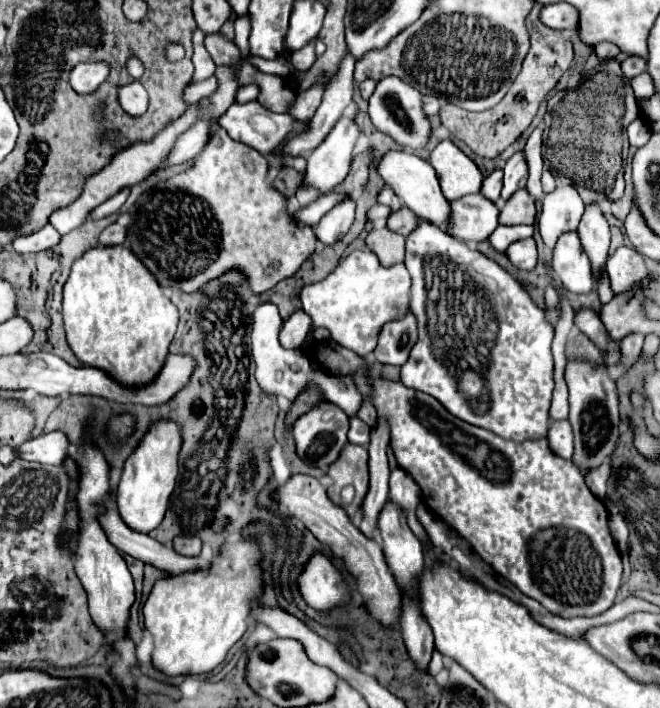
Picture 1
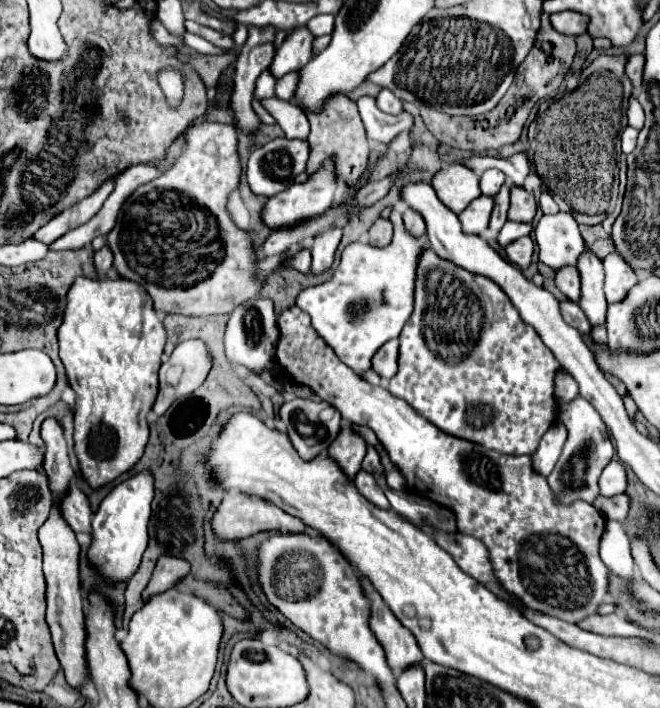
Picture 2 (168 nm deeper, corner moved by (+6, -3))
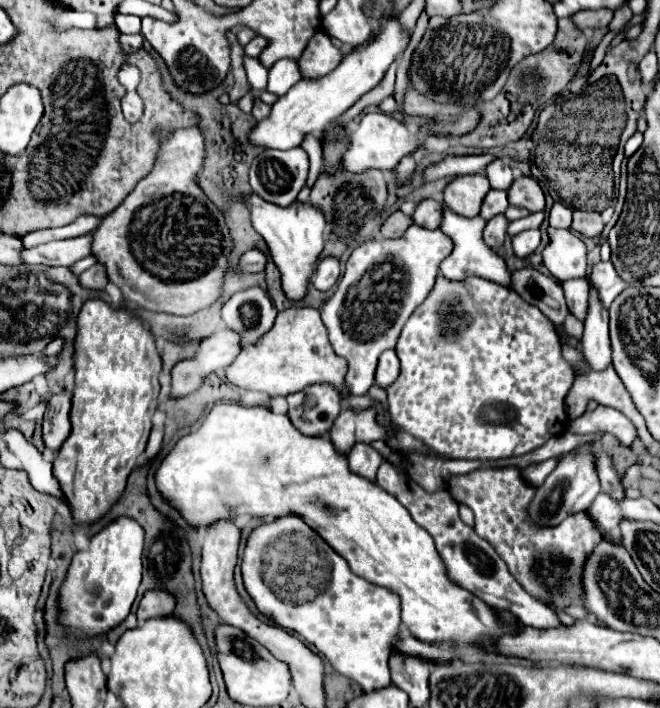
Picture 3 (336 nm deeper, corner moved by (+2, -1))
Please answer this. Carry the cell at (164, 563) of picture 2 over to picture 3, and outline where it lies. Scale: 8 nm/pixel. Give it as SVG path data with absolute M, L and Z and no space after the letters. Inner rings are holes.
M148 591L142 601L140 607L136 611L138 615L138 625L142 625L148 619L154 617L166 617L174 611L174 599L170 595L164 595L162 591Z

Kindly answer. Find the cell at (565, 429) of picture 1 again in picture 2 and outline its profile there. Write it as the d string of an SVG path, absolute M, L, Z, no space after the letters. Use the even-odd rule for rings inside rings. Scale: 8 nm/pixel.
M558 421L558 423L554 423L554 425L546 431L546 435L542 437L536 453L532 455L532 465L534 465L536 473L540 471L542 475L548 475L548 473L554 469L554 465L556 465L560 453L562 453L564 441L566 441L566 429L564 429L564 425Z

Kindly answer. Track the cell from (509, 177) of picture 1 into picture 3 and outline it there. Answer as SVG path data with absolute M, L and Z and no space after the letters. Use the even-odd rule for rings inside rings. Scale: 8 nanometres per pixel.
M496 215L494 219L488 221L486 229L484 229L484 243L490 247L490 249L500 249L502 243L504 243L504 237L506 237L506 219L504 215Z

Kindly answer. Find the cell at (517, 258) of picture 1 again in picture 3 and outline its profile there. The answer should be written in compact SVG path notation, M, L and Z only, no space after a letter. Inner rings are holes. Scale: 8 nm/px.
M528 229L528 231L522 231L518 233L514 239L514 253L518 257L528 257L536 251L536 247L540 245L540 231L538 229Z

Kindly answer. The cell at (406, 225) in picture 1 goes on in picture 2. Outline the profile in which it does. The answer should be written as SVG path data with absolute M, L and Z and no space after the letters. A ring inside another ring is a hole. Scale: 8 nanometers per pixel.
M406 209L404 211L404 227L408 229L408 233L412 237L422 237L426 233L426 225L424 225L424 219L420 217L420 213L412 211L412 209Z

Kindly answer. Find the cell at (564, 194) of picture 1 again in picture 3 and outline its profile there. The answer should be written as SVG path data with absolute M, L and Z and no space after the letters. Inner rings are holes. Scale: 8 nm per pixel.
M548 229L550 245L542 251L544 265L560 283L586 277L586 245L570 229Z

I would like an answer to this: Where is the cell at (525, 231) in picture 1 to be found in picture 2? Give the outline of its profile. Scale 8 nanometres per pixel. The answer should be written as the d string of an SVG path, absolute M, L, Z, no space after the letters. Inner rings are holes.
M506 221L506 225L500 229L496 241L500 247L506 247L508 243L516 241L518 237L524 237L524 235L530 235L532 231L532 225L530 223L512 223L512 221Z

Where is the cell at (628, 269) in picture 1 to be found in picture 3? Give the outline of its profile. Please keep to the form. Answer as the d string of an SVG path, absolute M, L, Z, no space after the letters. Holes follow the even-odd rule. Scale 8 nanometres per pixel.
M598 263L592 267L590 277L588 277L590 285L598 291L600 303L608 309L610 303L624 291L626 283L616 275L612 263Z

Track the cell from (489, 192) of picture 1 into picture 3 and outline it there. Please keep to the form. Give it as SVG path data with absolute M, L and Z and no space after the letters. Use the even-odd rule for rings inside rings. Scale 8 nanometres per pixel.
M494 159L486 167L486 177L490 179L490 185L494 189L508 189L512 185L512 171L510 165L506 165L502 159Z

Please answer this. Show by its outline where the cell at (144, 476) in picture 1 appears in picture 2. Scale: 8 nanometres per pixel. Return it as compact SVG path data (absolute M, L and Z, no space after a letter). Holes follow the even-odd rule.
M144 469L134 477L118 483L100 503L92 521L94 533L88 559L100 567L108 581L130 581L130 577L136 573L142 553L148 547L148 521L152 515L154 495L154 475Z

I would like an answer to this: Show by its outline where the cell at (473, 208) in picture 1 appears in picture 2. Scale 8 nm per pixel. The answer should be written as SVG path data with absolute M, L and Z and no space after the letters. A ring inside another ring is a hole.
M480 195L478 199L474 199L460 215L460 223L462 223L462 231L464 233L476 233L476 235L484 235L490 223L490 213L492 213L492 197L484 197Z

